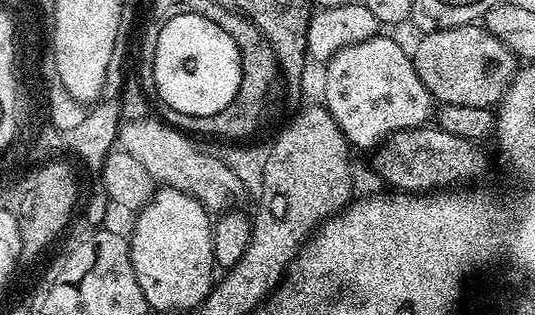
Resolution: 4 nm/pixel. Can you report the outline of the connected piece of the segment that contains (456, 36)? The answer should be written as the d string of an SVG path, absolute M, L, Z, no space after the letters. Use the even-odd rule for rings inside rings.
M475 23L424 34L412 61L418 78L436 102L481 108L492 108L502 100L519 67L516 55Z

